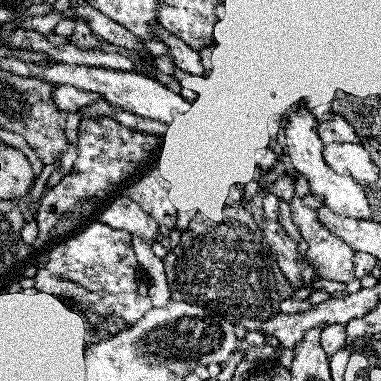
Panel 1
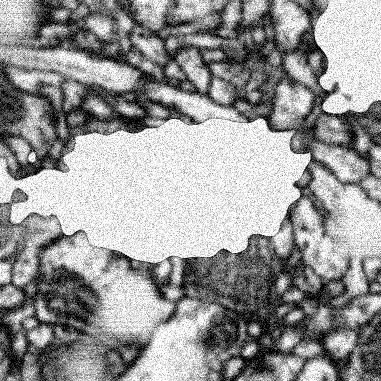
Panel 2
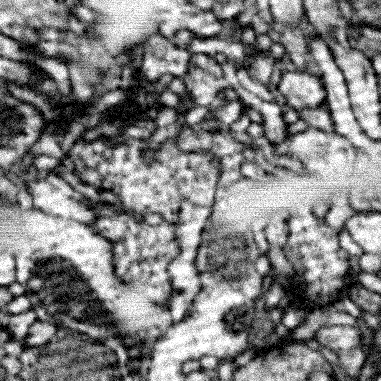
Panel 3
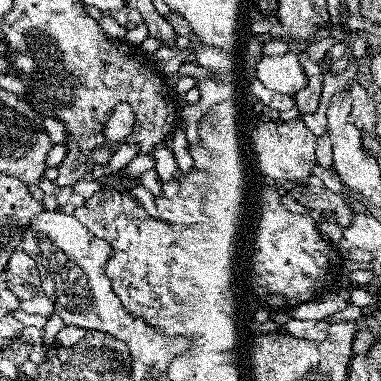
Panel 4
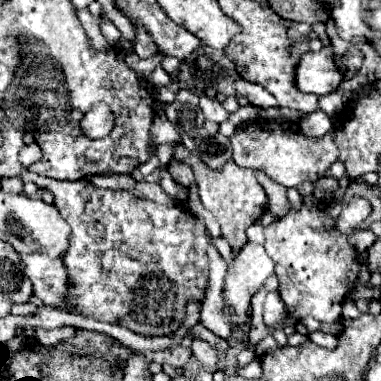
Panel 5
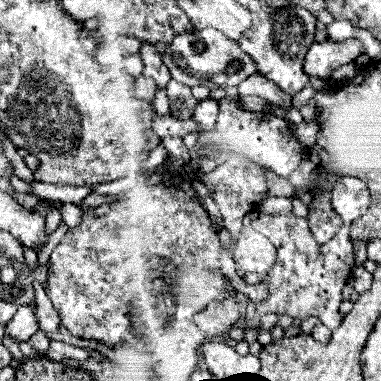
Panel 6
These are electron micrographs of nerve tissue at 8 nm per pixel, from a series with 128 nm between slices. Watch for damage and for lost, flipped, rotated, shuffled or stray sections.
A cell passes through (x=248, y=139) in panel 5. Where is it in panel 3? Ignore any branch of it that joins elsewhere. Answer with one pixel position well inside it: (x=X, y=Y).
(x=327, y=155)

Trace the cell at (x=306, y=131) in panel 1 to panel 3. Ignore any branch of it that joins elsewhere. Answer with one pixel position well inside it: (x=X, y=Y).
(x=375, y=231)

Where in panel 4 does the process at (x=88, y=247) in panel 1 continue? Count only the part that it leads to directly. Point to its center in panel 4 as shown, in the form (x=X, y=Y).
(x=72, y=262)

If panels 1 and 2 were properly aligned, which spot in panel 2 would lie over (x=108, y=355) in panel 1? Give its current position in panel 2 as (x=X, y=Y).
(x=121, y=368)

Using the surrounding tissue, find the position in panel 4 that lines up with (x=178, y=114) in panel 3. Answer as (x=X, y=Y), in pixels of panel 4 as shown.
(x=200, y=121)

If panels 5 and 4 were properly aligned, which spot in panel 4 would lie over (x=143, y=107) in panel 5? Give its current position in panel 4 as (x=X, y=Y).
(x=162, y=114)

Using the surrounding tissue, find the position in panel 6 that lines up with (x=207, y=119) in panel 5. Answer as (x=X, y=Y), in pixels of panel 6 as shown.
(x=204, y=110)

